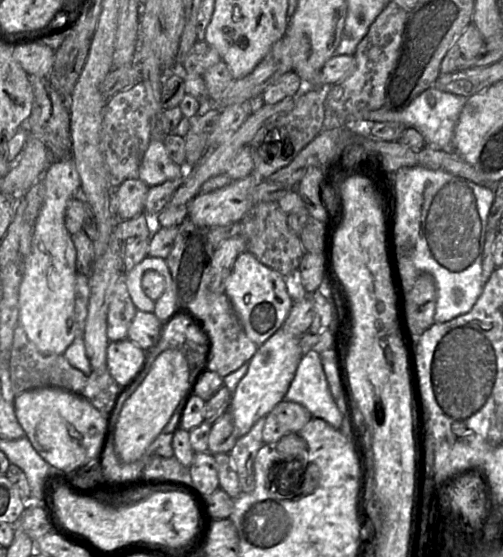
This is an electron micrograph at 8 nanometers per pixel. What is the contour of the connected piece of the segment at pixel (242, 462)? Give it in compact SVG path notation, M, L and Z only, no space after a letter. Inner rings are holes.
M265 417L258 419L246 435L237 439L229 452L242 493L250 493L255 488L254 460L264 444L262 438L264 424Z

